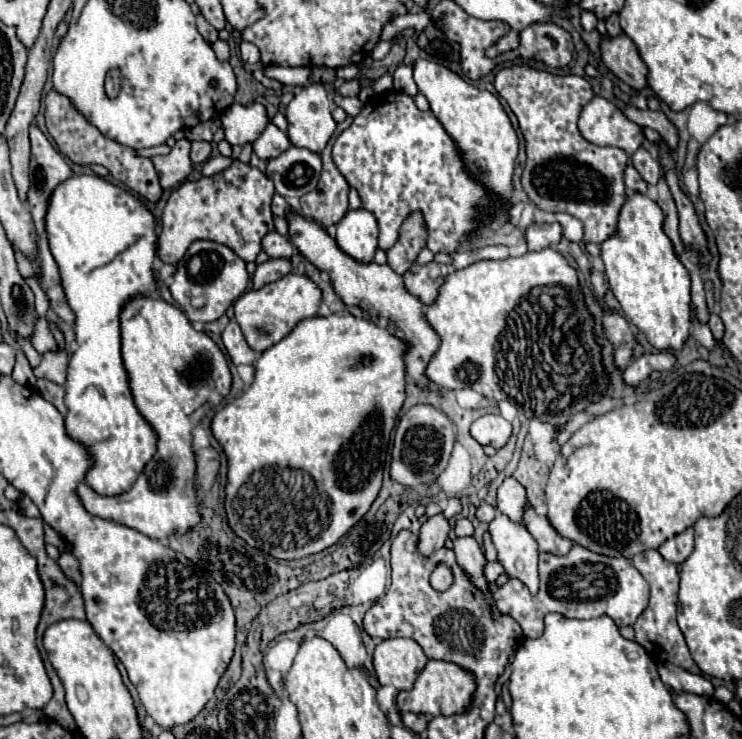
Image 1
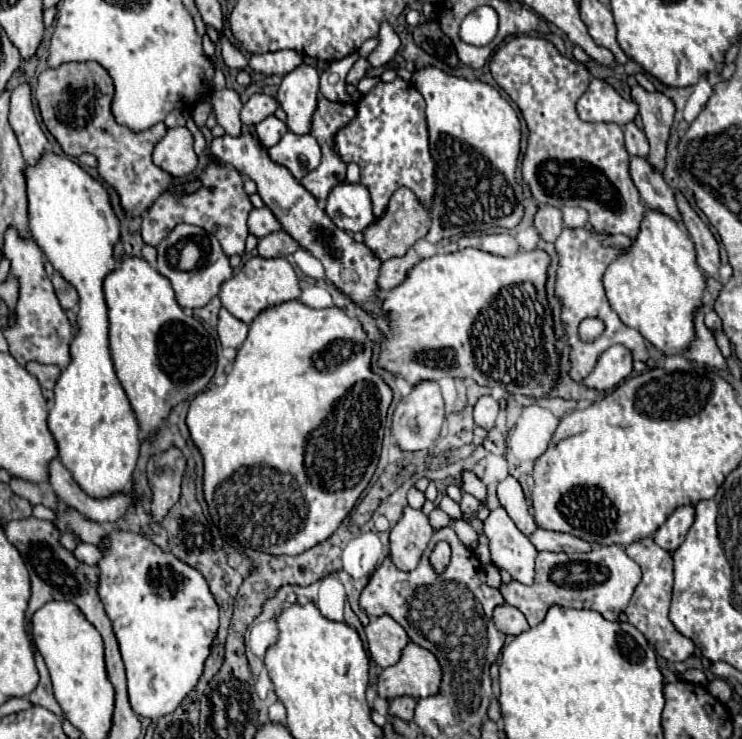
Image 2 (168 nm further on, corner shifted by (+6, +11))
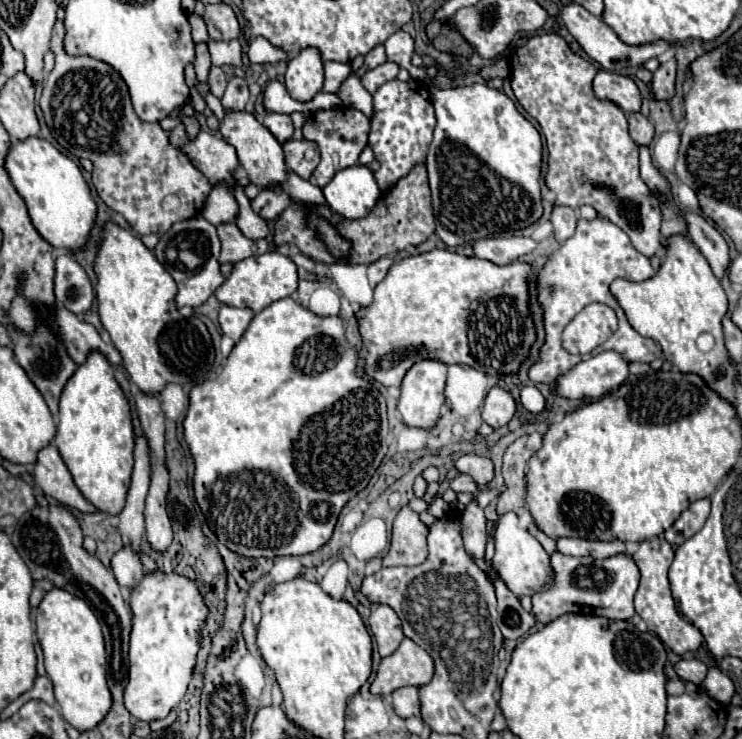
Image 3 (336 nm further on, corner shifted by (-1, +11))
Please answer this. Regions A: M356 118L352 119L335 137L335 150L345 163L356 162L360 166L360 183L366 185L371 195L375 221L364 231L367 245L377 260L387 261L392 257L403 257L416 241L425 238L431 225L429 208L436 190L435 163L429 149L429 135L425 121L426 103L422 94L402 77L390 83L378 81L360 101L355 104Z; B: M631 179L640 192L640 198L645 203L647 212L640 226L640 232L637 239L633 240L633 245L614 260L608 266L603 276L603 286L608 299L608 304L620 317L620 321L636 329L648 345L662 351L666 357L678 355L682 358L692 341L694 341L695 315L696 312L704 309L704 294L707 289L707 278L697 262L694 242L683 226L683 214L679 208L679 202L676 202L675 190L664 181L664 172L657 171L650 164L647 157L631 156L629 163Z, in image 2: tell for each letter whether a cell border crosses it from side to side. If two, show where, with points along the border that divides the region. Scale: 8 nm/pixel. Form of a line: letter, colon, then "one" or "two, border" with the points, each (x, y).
A: two, border (428, 208), (409, 188), (400, 186), (388, 199), (383, 212), (375, 218)
B: two, border (647, 210), (652, 209), (662, 212), (682, 226)

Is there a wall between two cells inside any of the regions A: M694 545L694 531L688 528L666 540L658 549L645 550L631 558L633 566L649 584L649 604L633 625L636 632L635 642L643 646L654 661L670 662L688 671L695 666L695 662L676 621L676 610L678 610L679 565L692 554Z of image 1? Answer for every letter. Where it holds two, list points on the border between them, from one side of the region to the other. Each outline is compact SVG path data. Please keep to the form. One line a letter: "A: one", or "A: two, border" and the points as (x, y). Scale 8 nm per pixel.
A: two, border (658, 549), (657, 551), (665, 559), (678, 567)

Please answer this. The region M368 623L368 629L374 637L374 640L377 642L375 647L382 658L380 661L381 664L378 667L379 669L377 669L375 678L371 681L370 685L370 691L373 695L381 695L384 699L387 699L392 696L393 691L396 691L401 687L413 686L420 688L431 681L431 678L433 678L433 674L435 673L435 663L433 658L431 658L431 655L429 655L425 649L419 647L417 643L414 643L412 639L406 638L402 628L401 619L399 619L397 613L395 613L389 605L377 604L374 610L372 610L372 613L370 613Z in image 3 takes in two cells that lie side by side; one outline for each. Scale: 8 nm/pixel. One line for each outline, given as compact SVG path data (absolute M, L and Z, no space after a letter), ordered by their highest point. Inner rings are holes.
M377 604L374 610L372 610L372 613L370 613L368 623L368 629L374 637L374 640L377 642L375 647L381 654L381 658L389 657L389 655L395 653L395 650L397 650L399 645L401 645L406 638L402 628L401 619L399 619L397 613L395 613L389 605Z
M405 638L395 653L381 659L370 691L387 699L401 687L427 685L435 673L435 663L425 649Z

